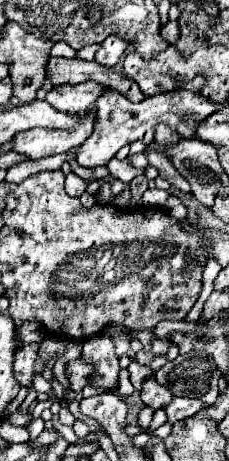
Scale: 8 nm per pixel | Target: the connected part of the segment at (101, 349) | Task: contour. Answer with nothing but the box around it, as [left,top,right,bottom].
[82,334,120,389]

